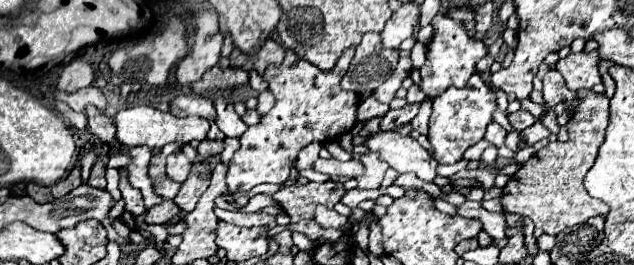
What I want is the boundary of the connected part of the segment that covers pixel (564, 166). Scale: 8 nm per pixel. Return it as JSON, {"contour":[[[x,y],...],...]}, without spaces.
{"contour":[[[555,69],[543,77],[543,97],[547,105],[557,105],[559,101],[567,101],[569,109],[575,105],[573,119],[567,123],[569,141],[551,141],[545,149],[537,151],[527,163],[523,163],[503,189],[501,205],[509,213],[529,217],[535,227],[541,227],[545,233],[557,235],[567,227],[585,223],[597,215],[605,217],[609,213],[609,205],[589,197],[583,187],[583,177],[593,167],[597,151],[605,141],[605,129],[609,125],[609,99],[603,93],[597,95],[593,91],[573,93]]]}

